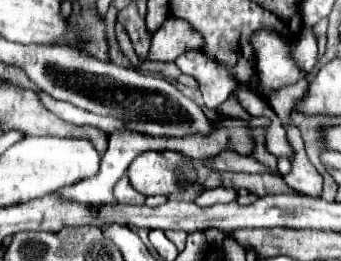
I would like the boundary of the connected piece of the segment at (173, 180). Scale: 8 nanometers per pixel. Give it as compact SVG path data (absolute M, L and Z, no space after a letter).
M147 150L127 170L131 186L145 194L169 196L197 184L197 170L191 160L175 150Z

